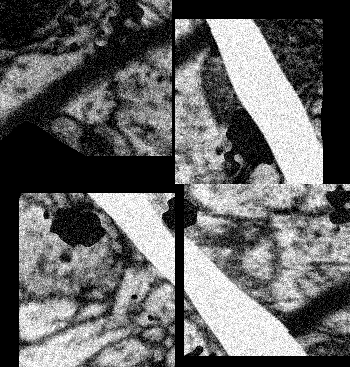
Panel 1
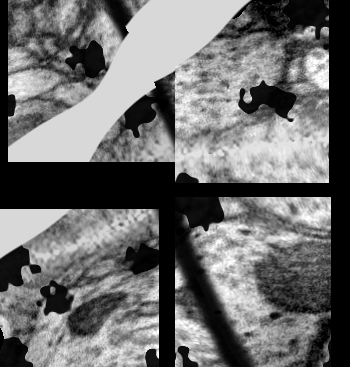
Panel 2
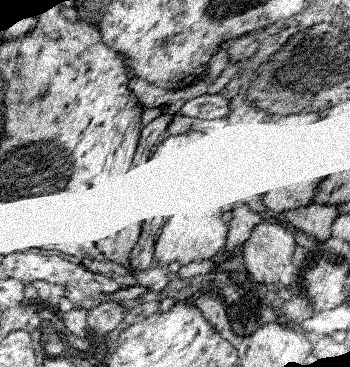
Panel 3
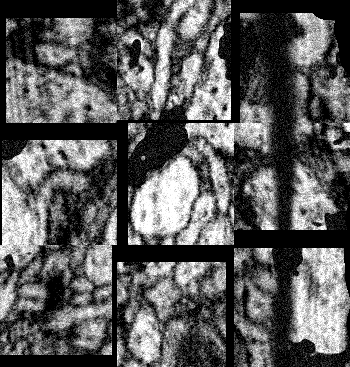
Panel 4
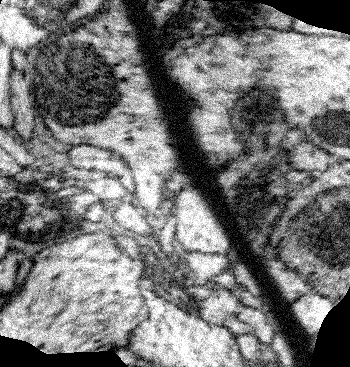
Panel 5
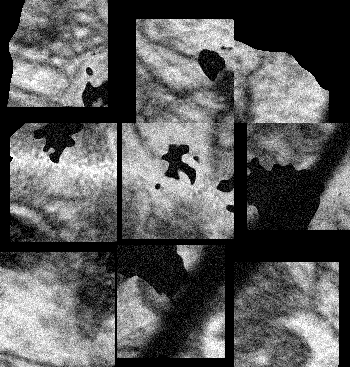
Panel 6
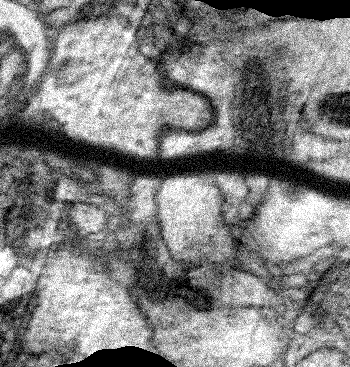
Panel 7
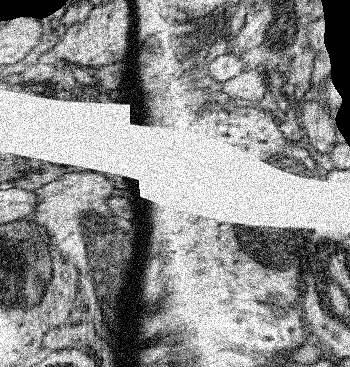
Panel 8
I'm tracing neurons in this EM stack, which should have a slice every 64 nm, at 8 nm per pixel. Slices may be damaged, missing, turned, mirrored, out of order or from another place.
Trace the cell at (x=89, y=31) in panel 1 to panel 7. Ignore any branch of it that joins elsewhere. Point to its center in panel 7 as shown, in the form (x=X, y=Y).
(x=306, y=145)

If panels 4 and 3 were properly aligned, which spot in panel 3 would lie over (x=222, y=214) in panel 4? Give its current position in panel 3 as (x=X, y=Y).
(x=189, y=110)

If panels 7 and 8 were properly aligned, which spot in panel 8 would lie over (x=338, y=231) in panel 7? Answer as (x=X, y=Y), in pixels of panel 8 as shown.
(x=38, y=194)

